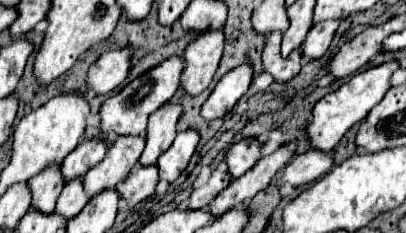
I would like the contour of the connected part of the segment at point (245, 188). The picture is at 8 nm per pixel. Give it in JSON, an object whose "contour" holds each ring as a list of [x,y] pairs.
{"contour":[[[290,141],[290,143],[282,145],[280,149],[272,151],[270,155],[262,157],[250,171],[246,171],[246,175],[234,179],[230,183],[230,187],[224,189],[210,203],[208,211],[212,211],[216,217],[220,217],[228,209],[250,201],[258,191],[266,189],[270,185],[270,181],[274,179],[274,175],[282,169],[282,165],[286,165],[286,161],[290,161],[290,157],[296,153],[296,143],[298,141]]]}

